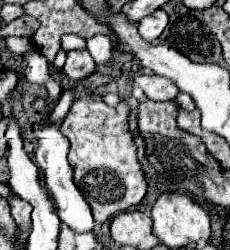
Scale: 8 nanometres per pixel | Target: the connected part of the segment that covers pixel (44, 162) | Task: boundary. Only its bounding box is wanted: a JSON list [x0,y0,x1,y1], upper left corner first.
[34,123,94,233]

